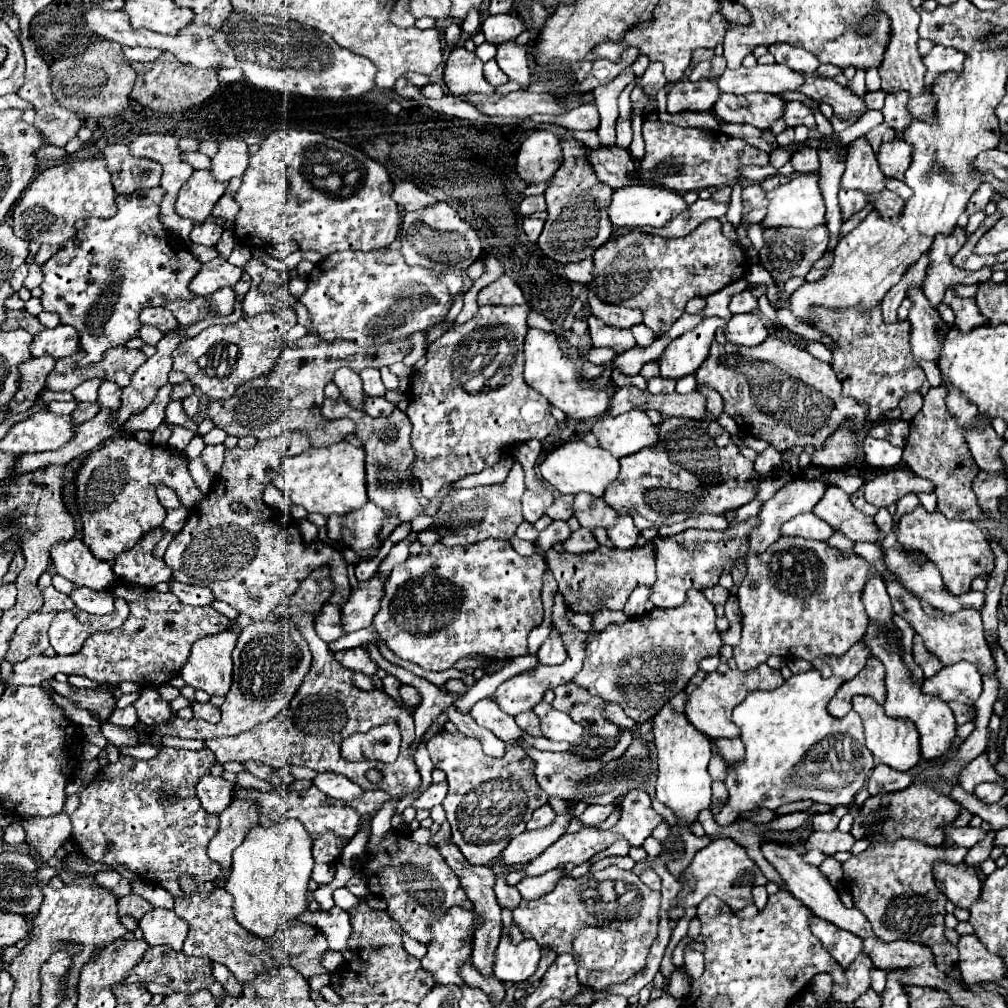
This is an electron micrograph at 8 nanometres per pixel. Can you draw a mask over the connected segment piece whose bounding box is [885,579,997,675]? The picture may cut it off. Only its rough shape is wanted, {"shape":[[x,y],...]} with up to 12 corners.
{"shape":[[899,583],[887,591],[943,665],[973,663],[981,675],[997,665],[983,637],[979,611],[933,619]]}

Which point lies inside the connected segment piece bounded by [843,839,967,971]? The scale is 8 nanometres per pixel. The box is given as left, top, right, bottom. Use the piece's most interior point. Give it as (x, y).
(892, 884)

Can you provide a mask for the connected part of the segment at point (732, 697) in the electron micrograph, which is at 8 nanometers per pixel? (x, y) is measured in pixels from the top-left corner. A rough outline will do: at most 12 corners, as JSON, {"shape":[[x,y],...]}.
{"shape":[[769,665],[709,673],[687,719],[711,739],[735,739],[731,711],[755,689],[783,685]]}

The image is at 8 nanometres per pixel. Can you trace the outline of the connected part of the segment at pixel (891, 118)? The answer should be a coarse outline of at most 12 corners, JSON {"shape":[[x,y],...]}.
{"shape":[[909,93],[887,95],[885,125],[903,131],[911,125]]}

